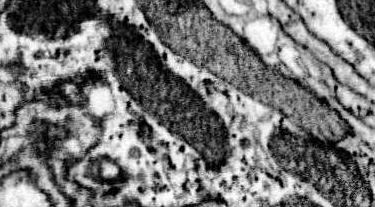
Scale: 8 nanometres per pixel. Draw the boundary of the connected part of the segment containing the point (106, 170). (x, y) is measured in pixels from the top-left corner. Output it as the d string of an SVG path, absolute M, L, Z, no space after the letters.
M98 159L98 179L100 181L118 181L118 179L124 179L124 173L120 169L120 165L112 159Z

